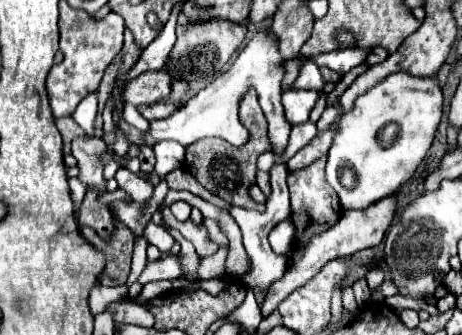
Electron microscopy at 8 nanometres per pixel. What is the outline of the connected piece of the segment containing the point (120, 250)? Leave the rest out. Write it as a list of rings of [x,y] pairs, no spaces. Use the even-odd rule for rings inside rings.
[[[118,224],[116,232],[112,234],[112,240],[104,242],[96,236],[96,232],[88,226],[80,228],[80,234],[106,256],[106,266],[98,276],[98,282],[104,286],[124,286],[130,276],[130,260],[132,260],[132,246],[134,246],[134,234],[124,224]]]

